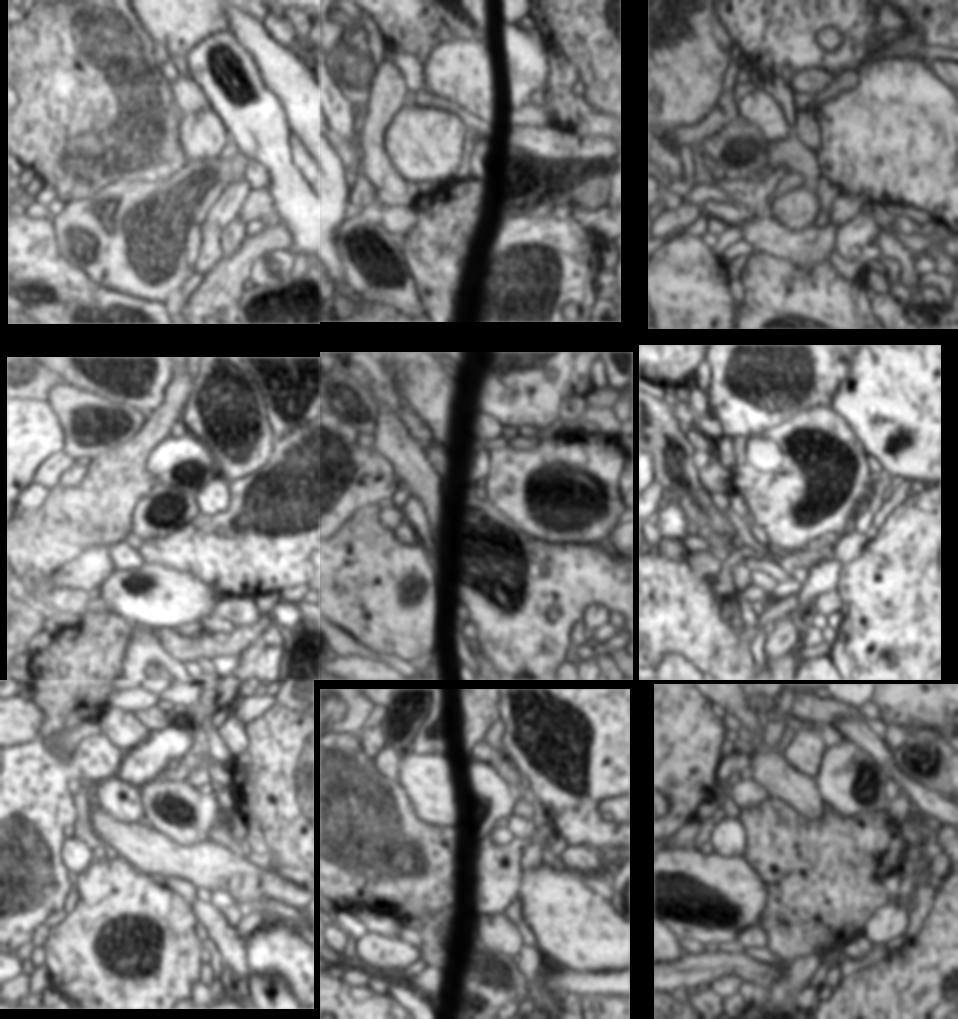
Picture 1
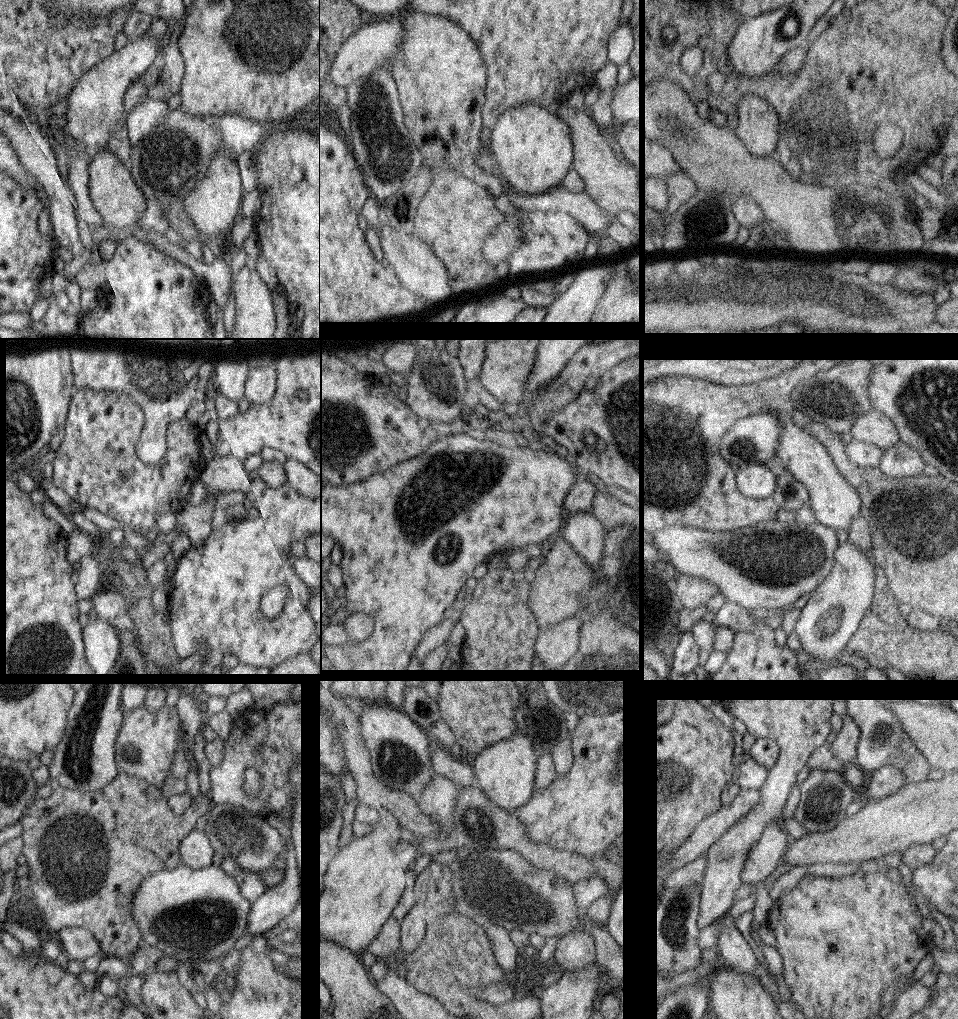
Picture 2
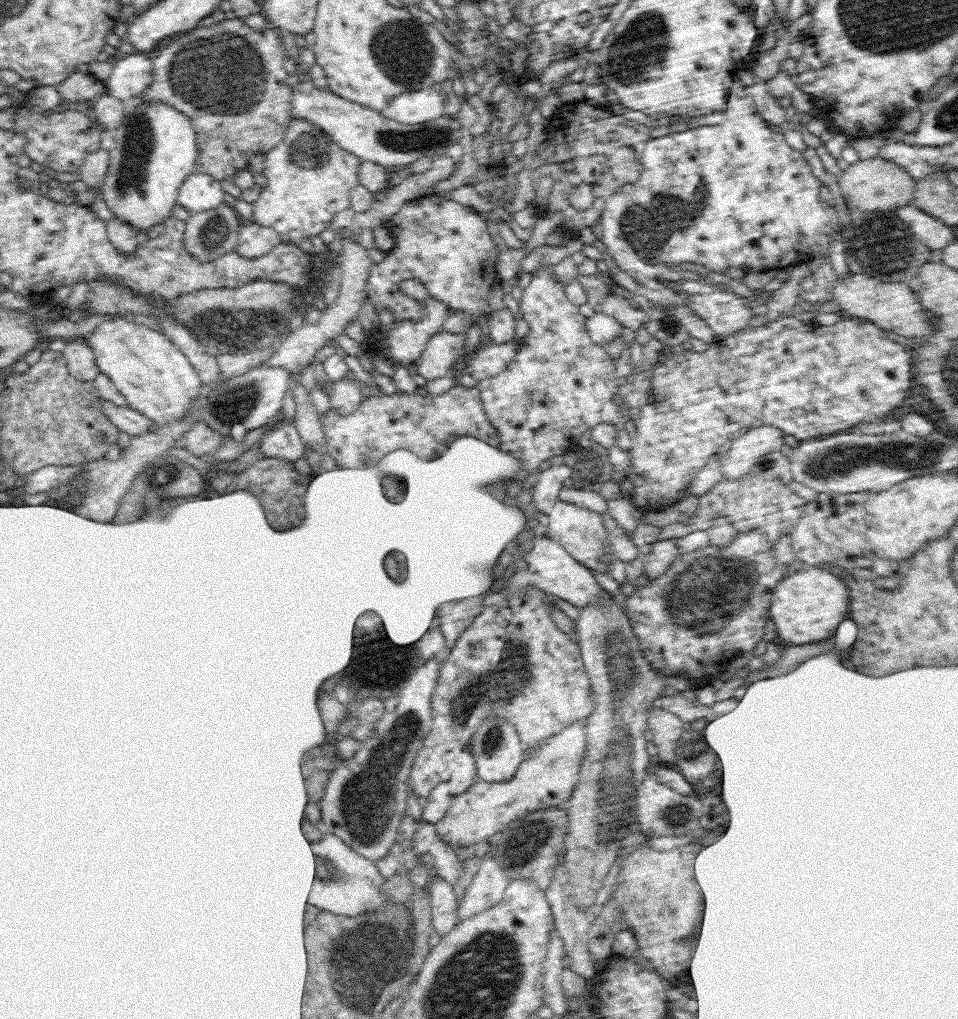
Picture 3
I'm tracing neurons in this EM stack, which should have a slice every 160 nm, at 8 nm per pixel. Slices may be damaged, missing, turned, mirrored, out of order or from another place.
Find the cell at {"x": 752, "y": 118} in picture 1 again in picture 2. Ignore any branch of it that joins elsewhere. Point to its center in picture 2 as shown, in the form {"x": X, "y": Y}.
{"x": 150, "y": 113}

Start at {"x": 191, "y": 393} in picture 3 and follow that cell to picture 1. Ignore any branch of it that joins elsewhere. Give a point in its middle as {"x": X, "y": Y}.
{"x": 574, "y": 927}

